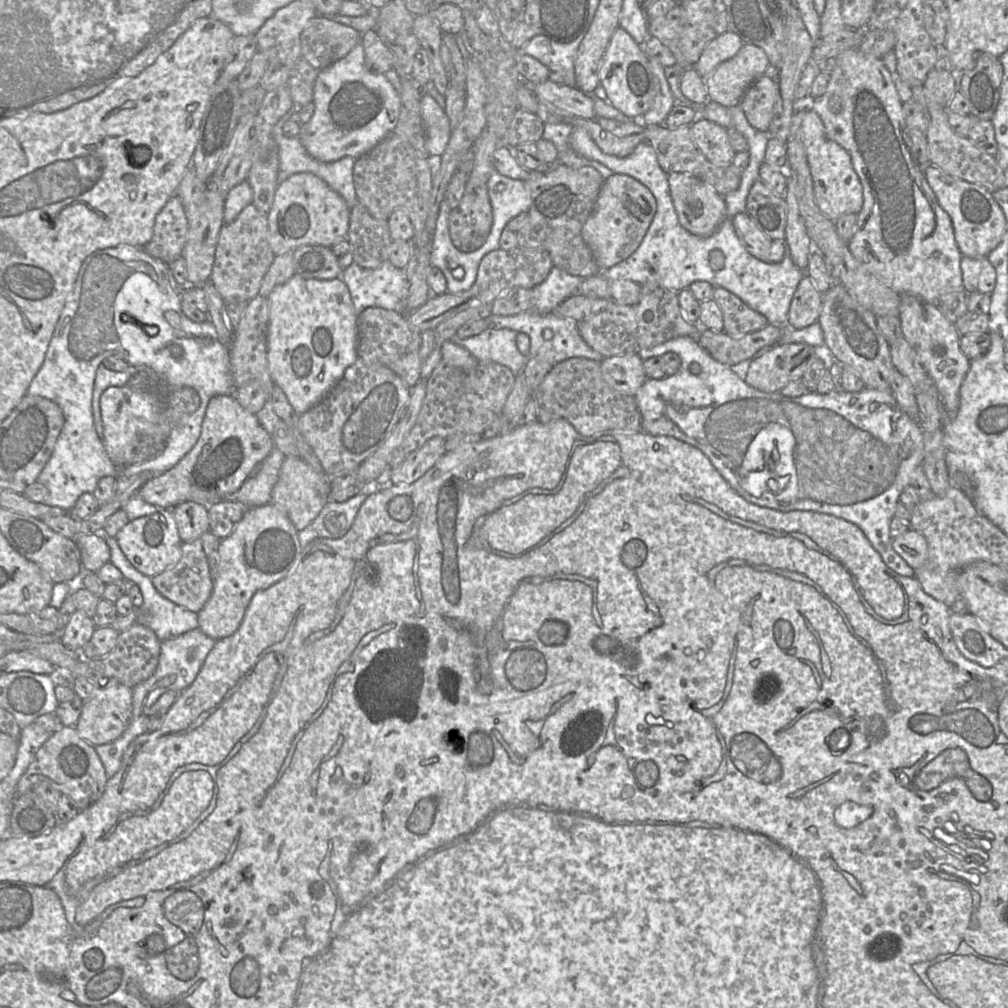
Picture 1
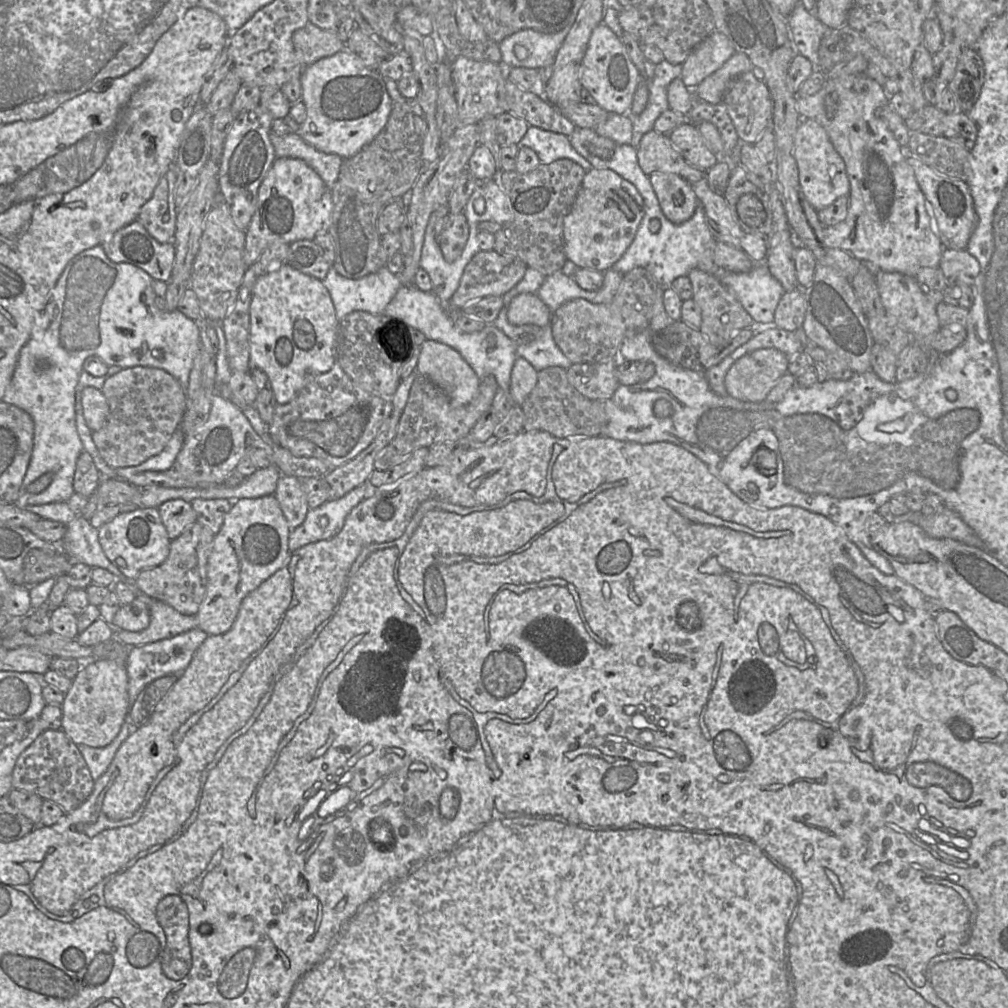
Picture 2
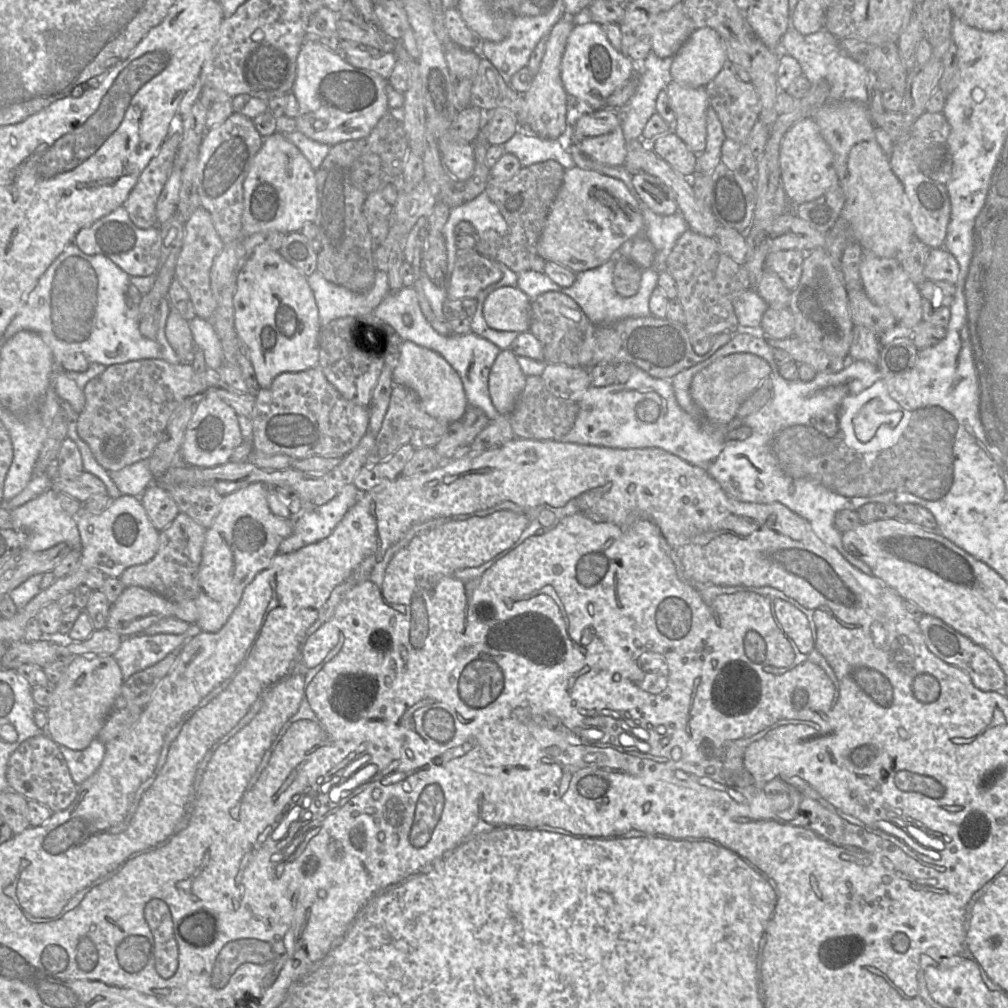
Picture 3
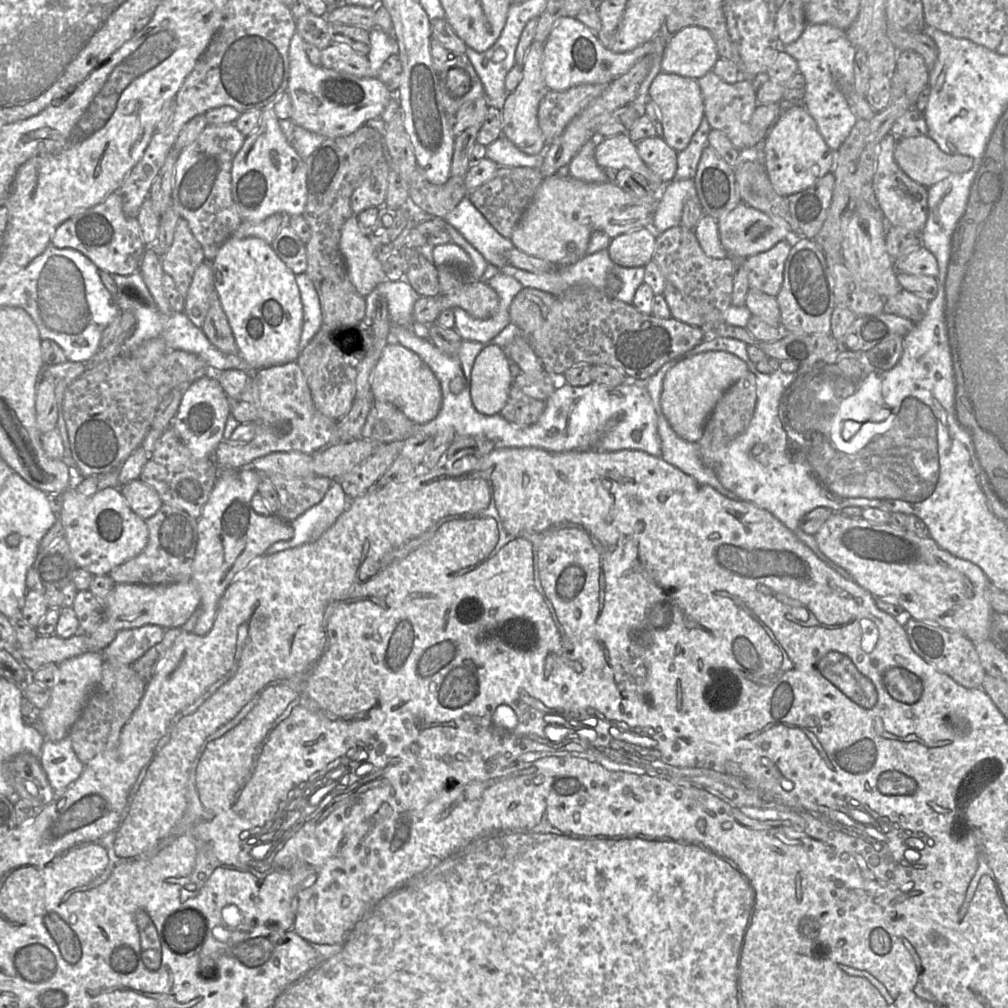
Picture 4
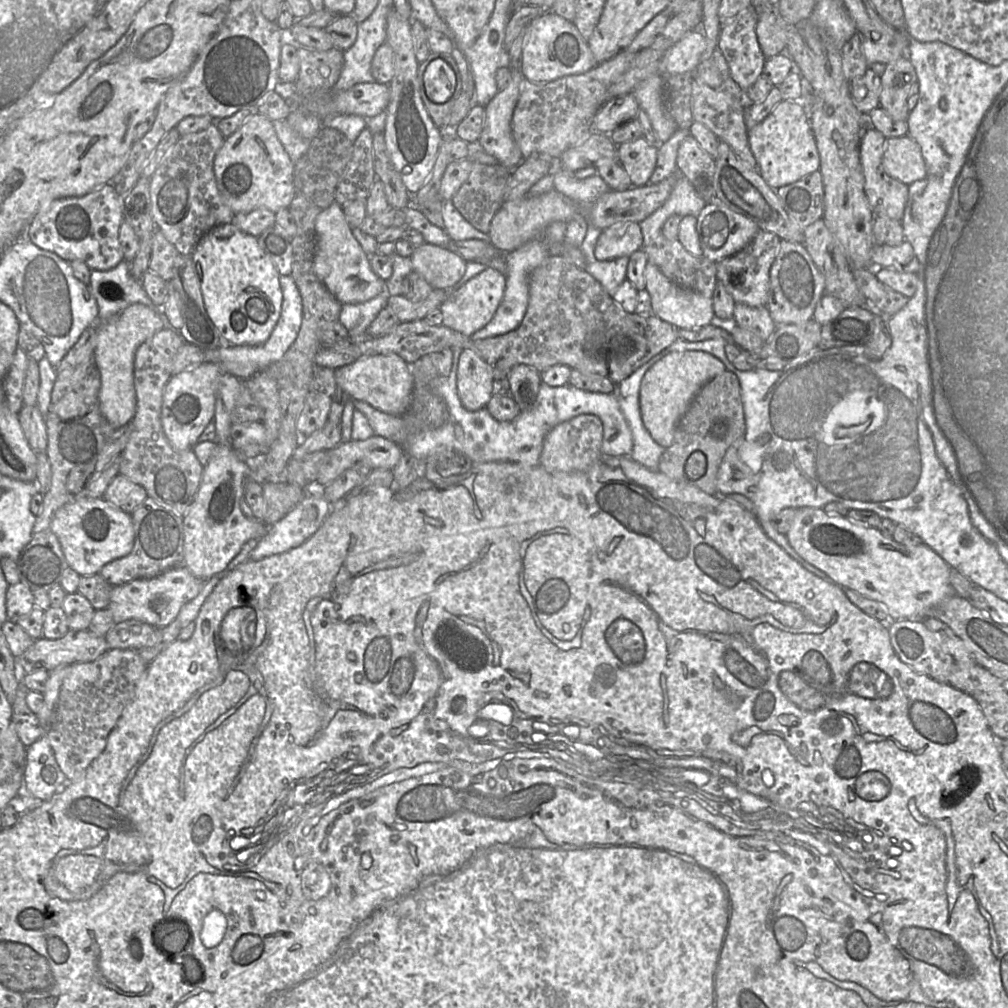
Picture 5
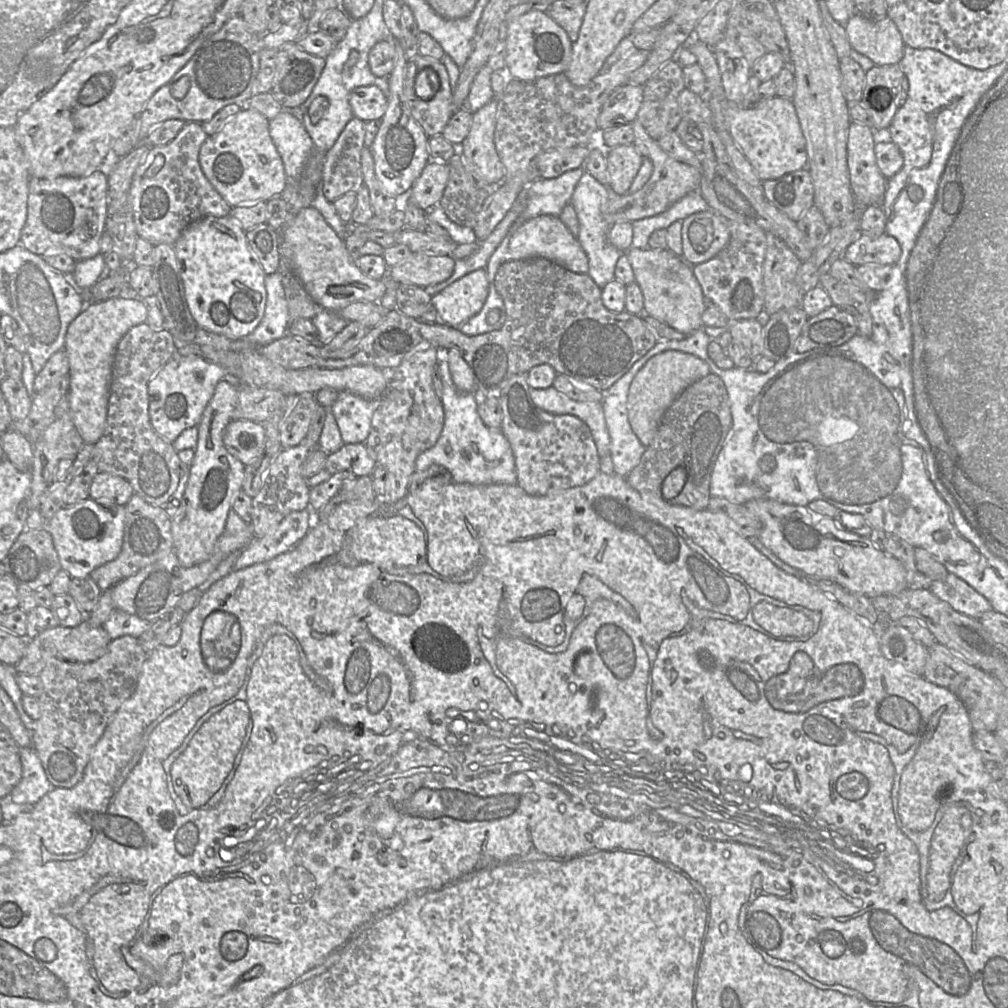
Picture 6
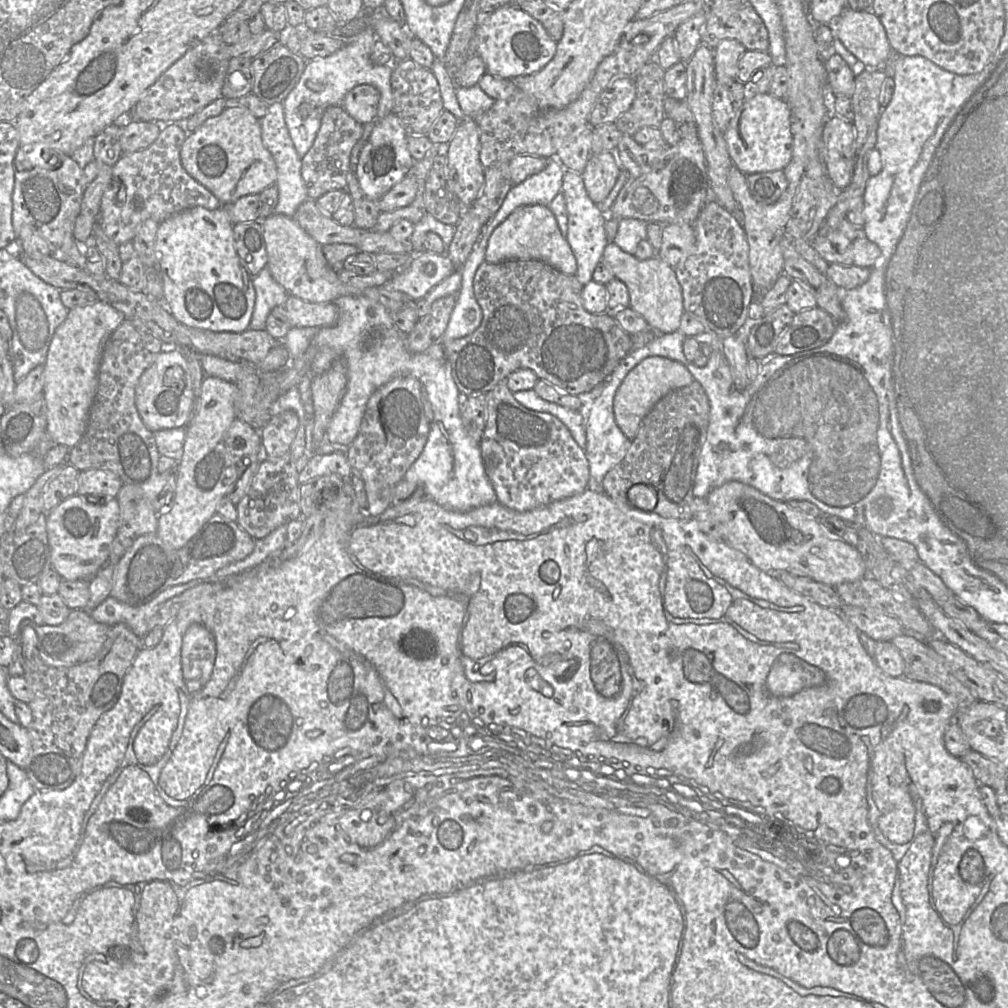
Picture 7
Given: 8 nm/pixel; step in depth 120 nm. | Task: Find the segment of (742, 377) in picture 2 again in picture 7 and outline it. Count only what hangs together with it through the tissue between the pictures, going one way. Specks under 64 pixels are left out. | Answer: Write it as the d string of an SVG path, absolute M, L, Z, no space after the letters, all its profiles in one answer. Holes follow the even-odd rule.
M662 356L642 360L627 374L615 394L613 410L617 425L627 438L633 440L644 417L662 397L693 381L690 371L680 362Z

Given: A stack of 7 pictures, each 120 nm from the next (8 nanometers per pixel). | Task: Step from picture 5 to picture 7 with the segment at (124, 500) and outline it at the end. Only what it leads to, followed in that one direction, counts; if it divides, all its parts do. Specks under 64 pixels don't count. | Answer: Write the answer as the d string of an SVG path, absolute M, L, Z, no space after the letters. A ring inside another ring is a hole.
M86 470L78 477L77 495L116 498L123 482L109 470Z

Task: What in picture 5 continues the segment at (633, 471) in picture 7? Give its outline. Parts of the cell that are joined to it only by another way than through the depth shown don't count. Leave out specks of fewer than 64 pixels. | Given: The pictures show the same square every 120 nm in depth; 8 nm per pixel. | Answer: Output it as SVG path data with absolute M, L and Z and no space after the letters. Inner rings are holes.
M724 371L705 383L692 400L686 412L680 418L673 437L673 443L665 449L659 460L657 469L669 478L688 483L685 480L685 464L688 458L697 451L702 452L707 459L705 473L689 484L701 489L709 495L717 495L717 474L727 449L745 432L745 417L741 399L741 389L738 377L729 371Z

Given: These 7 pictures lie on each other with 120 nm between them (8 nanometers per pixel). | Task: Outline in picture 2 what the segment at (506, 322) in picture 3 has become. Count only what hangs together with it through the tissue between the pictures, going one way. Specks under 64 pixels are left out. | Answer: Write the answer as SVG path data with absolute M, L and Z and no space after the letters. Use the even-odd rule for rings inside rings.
M521 293L512 298L505 308L508 322L512 325L543 327L550 323L552 312L537 294Z

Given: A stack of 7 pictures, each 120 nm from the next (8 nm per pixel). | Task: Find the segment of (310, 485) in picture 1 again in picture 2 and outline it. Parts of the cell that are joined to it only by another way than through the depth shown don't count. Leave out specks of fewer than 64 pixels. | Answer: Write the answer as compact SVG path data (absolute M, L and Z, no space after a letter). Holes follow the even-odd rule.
M281 475L274 493L291 529L300 526L310 510L306 495L296 477Z

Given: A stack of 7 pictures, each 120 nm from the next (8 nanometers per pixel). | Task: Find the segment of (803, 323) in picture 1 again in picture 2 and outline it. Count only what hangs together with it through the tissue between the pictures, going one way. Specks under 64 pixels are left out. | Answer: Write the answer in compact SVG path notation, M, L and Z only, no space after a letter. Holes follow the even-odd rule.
M798 287L785 292L779 301L774 314L774 325L785 331L801 329L805 319L805 299L803 289Z

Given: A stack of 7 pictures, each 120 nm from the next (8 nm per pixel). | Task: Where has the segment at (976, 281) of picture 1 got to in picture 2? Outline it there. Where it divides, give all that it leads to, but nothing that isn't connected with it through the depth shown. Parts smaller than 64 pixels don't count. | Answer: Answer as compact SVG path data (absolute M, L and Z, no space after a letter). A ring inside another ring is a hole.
M945 250L941 255L938 268L950 284L971 286L981 272L976 258L965 250Z

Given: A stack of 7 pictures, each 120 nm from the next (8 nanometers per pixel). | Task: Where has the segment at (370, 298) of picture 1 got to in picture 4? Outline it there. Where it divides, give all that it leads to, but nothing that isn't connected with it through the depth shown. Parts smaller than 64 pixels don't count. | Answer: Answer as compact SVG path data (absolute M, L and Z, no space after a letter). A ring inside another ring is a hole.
M306 273L296 275L303 306L303 329L300 347L305 347L322 325L322 310L317 291Z

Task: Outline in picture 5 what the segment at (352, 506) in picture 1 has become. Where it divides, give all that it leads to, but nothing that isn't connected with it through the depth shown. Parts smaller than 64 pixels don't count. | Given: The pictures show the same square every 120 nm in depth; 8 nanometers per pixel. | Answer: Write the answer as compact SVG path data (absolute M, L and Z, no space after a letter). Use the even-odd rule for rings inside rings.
M314 480L304 488L304 498L288 512L282 519L268 526L267 533L259 540L253 551L250 553L249 559L258 561L263 558L287 552L293 548L297 548L305 543L316 531L322 526L325 519L332 512L332 504L324 495L324 485Z

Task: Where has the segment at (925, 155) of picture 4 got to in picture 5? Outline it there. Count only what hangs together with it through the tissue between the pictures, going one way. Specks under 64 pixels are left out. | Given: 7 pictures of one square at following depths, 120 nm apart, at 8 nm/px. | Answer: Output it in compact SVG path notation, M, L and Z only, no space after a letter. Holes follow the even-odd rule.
M908 135L887 138L882 164L889 176L907 185L927 176L921 148Z

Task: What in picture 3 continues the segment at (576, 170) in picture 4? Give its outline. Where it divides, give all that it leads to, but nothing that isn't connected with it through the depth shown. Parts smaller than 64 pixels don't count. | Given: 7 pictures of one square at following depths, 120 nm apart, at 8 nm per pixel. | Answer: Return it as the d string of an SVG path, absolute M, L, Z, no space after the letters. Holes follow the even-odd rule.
M620 125L607 134L583 138L579 141L579 148L581 152L597 162L619 166L623 165L627 154L626 143Z

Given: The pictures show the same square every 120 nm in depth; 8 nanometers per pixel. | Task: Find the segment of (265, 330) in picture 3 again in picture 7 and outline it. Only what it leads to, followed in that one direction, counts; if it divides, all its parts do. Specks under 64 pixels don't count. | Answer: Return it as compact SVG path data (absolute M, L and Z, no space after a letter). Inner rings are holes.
M185 209L159 222L156 248L164 270L163 307L181 324L212 332L241 333L249 329L256 293L253 275L242 263L233 233L234 223L222 209Z

